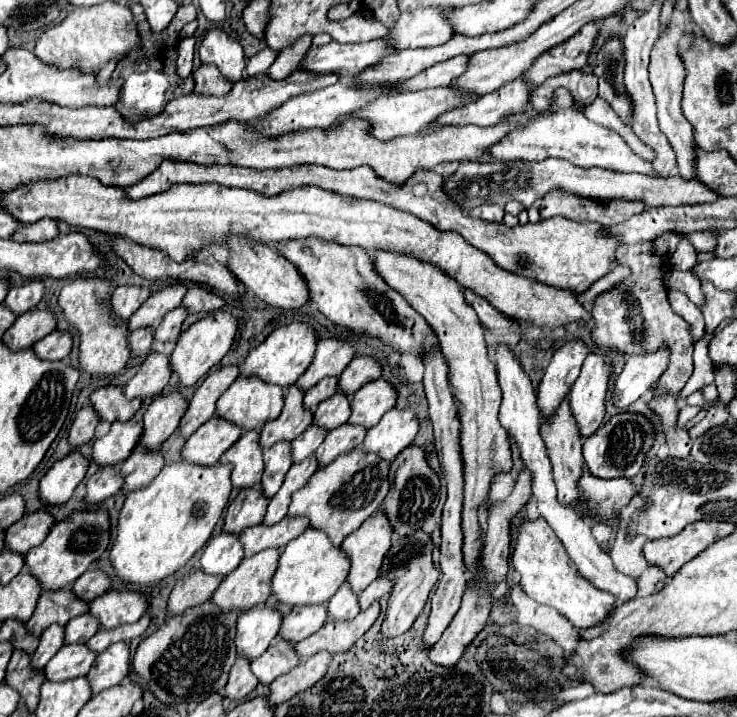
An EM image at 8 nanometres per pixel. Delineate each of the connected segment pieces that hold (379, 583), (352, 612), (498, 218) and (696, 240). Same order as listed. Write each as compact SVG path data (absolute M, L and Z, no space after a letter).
M377 578L375 582L371 582L371 584L359 594L359 608L361 608L361 612L367 610L375 600L387 596L387 594L389 594L389 588L391 588L389 580L381 580L381 578Z
M343 582L335 596L327 602L329 620L351 620L359 614L357 610L357 596L351 592L349 584Z
M483 204L483 206L473 208L469 214L473 218L481 218L487 222L503 222L503 206L499 204Z
M703 230L703 232L695 232L695 234L689 234L687 240L695 246L697 252L713 252L715 246L717 246L717 238L721 236L721 232L709 232L709 230Z

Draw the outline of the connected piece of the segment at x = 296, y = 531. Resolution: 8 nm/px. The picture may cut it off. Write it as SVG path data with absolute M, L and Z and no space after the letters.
M281 520L273 528L265 528L263 524L247 528L243 534L239 534L239 542L243 544L245 556L255 556L261 550L267 548L283 548L293 538L303 534L307 528L305 520Z

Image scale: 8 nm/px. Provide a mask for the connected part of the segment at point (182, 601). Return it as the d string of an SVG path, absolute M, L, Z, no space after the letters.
M201 570L195 574L185 574L181 580L177 580L175 588L169 594L167 616L181 616L187 608L207 602L219 582L221 576L205 576Z

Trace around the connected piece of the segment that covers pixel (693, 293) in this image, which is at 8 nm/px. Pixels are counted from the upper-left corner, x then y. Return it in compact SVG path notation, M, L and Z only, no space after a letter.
M669 270L663 278L663 284L667 290L681 290L689 296L689 300L701 308L703 306L703 292L701 292L701 282L691 272L679 272L679 270Z

